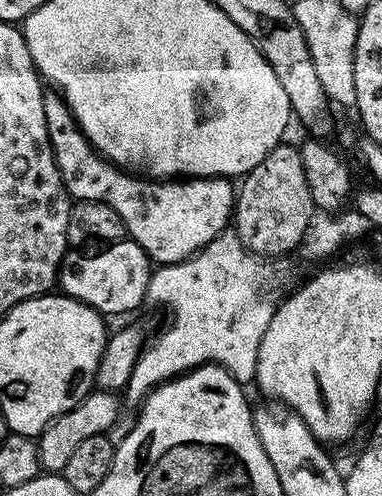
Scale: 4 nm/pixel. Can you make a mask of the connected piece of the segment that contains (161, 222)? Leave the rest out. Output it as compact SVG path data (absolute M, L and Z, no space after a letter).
M61 96L46 97L44 115L48 135L60 171L60 179L74 201L108 203L124 223L129 240L134 241L159 266L175 265L194 257L208 243L227 232L234 215L236 185L228 177L189 179L147 179L119 169L101 153L95 153L90 140L74 122Z

